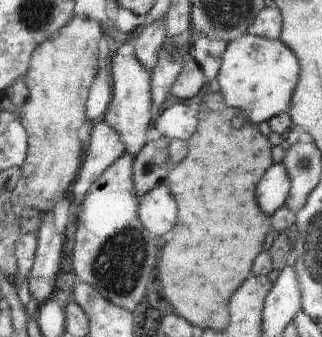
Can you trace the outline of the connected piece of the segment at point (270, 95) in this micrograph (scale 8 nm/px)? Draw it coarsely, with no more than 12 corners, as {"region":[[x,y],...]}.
{"region":[[280,39],[226,45],[223,101],[259,124],[288,113],[298,59]]}

